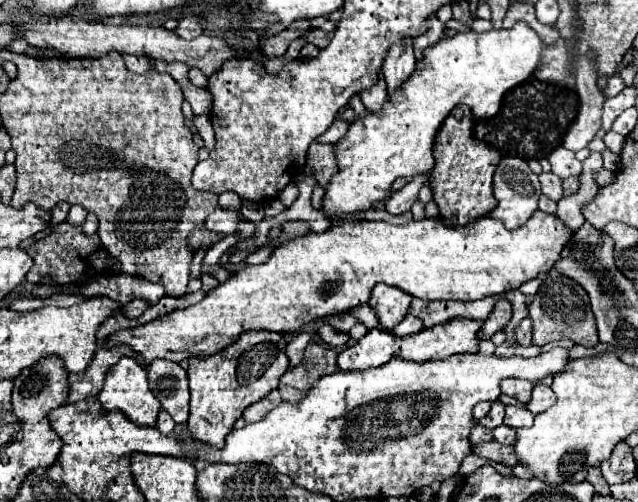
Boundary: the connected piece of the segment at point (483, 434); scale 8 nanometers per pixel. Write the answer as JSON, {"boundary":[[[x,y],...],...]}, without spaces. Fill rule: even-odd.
{"boundary":[[[476,424],[476,426],[474,426],[474,432],[470,434],[470,442],[472,442],[472,444],[480,444],[480,442],[490,442],[490,440],[494,440],[494,438],[492,438],[492,430],[482,428],[480,424]]]}

